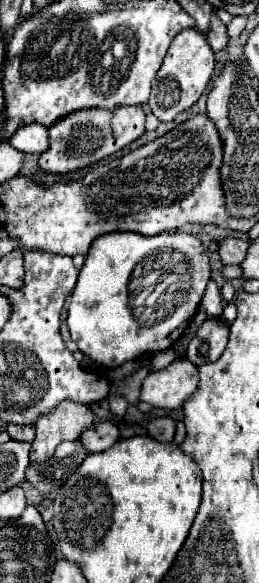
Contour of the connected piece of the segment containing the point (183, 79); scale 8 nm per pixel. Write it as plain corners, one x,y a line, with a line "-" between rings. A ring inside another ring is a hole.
185,29
175,35
175,39
169,45
169,51
163,59
161,69
155,75
151,95
149,95
149,107
153,115
159,121
173,121
179,113
189,109
205,91
207,81
211,79
215,67
215,55
205,39
203,33
197,29

